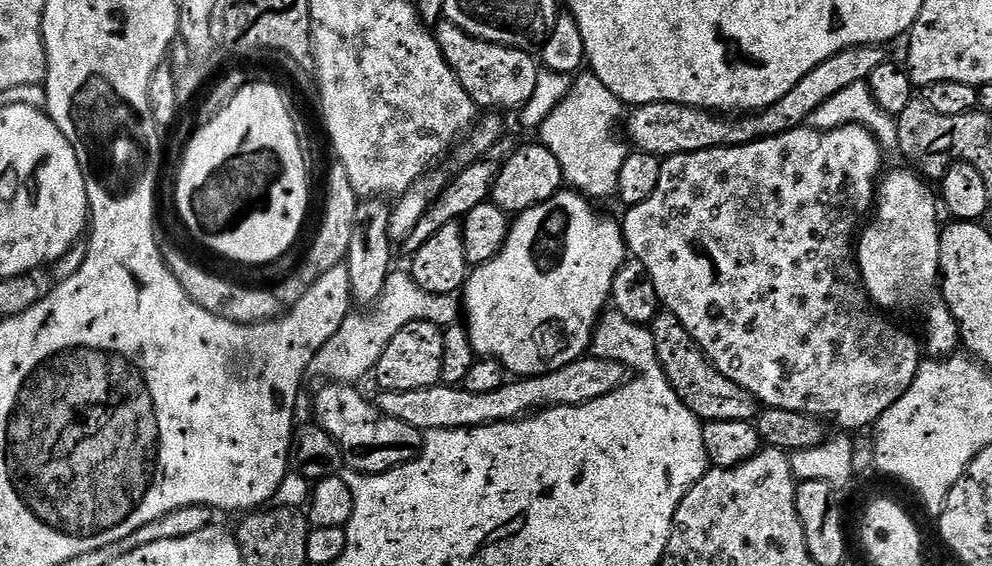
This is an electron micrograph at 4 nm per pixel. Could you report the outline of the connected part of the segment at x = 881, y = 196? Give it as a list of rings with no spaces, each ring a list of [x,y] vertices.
[[[907,171],[908,172],[892,172],[889,176],[887,173],[887,175],[879,181],[878,191],[876,193],[876,202],[874,205],[874,215],[867,221],[866,227],[859,233],[858,236],[858,243],[856,245],[856,262],[860,266],[860,276],[864,280],[864,288],[867,289],[868,296],[873,300],[875,307],[881,310],[897,308],[900,312],[917,312],[917,314],[924,319],[924,332],[928,335],[928,344],[926,340],[927,355],[932,358],[943,358],[945,356],[953,355],[953,353],[961,347],[962,341],[960,338],[960,328],[956,324],[956,319],[953,318],[951,310],[948,309],[948,303],[944,300],[944,293],[940,285],[942,280],[940,274],[940,234],[942,231],[942,223],[940,224],[940,216],[936,213],[936,204],[938,208],[938,196],[933,189],[931,192],[931,190],[927,188],[929,185],[925,183],[925,181],[921,179],[915,171]]]

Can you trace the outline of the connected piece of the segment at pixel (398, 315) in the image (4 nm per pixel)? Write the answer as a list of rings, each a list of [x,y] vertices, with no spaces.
[[[393,270],[386,278],[382,294],[370,310],[353,311],[342,322],[342,326],[338,326],[338,334],[334,334],[334,338],[330,338],[330,342],[318,350],[310,365],[311,375],[321,376],[324,382],[349,383],[348,372],[371,373],[375,369],[382,350],[386,350],[390,338],[394,338],[402,326],[410,322],[434,322],[447,326],[453,323],[455,316],[452,315],[459,313],[461,308],[461,301],[456,296],[429,294],[427,290],[422,290],[422,286],[418,286],[418,282],[414,282],[407,271]]]

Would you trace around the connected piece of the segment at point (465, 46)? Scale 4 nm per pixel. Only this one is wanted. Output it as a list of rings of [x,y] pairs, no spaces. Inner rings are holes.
[[[446,18],[435,25],[434,35],[450,70],[454,70],[458,82],[462,82],[462,90],[470,94],[477,109],[514,108],[514,110],[520,110],[533,97],[534,86],[537,85],[542,69],[533,53],[474,38],[458,26],[451,24]]]

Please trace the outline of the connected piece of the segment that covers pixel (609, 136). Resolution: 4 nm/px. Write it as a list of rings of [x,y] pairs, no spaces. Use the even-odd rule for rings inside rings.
[[[591,72],[581,73],[562,102],[541,122],[538,129],[539,143],[546,145],[550,154],[558,158],[562,166],[564,183],[576,180],[575,191],[589,197],[612,196],[616,191],[618,170],[626,162],[629,145],[616,138],[616,128],[624,116],[624,103],[612,91],[607,90],[601,80]],[[576,172],[576,176],[572,176]]]

